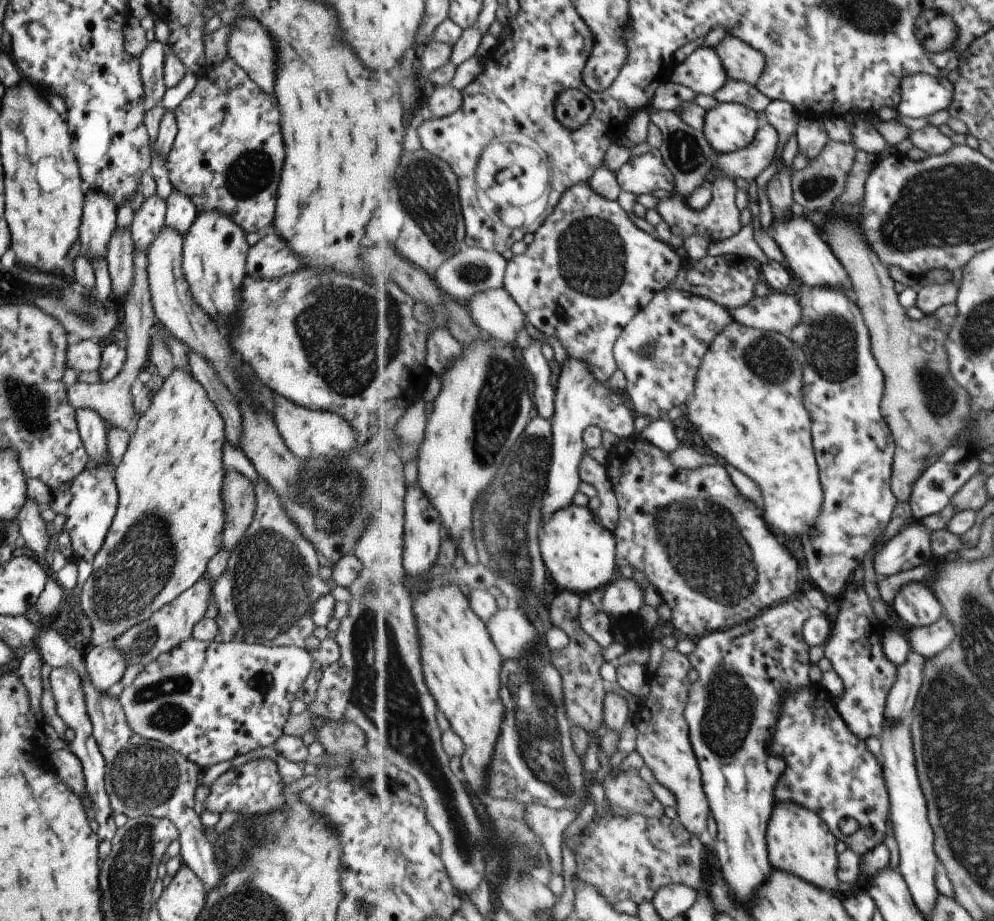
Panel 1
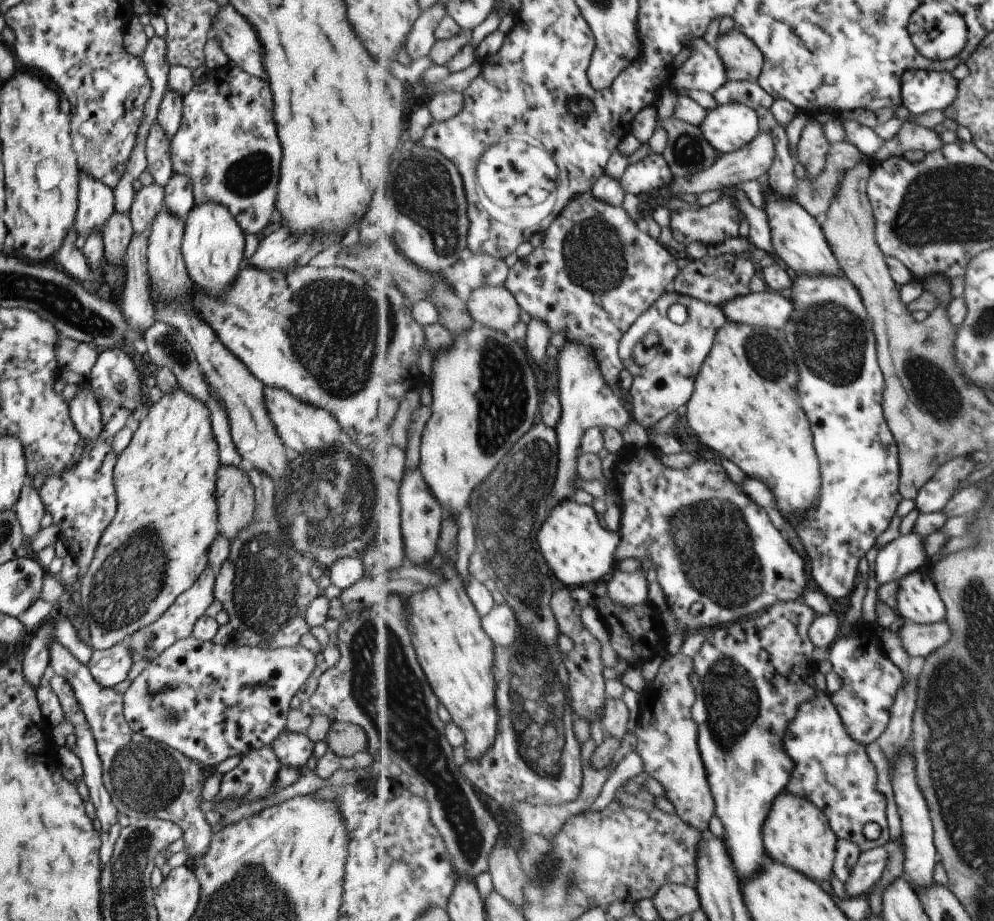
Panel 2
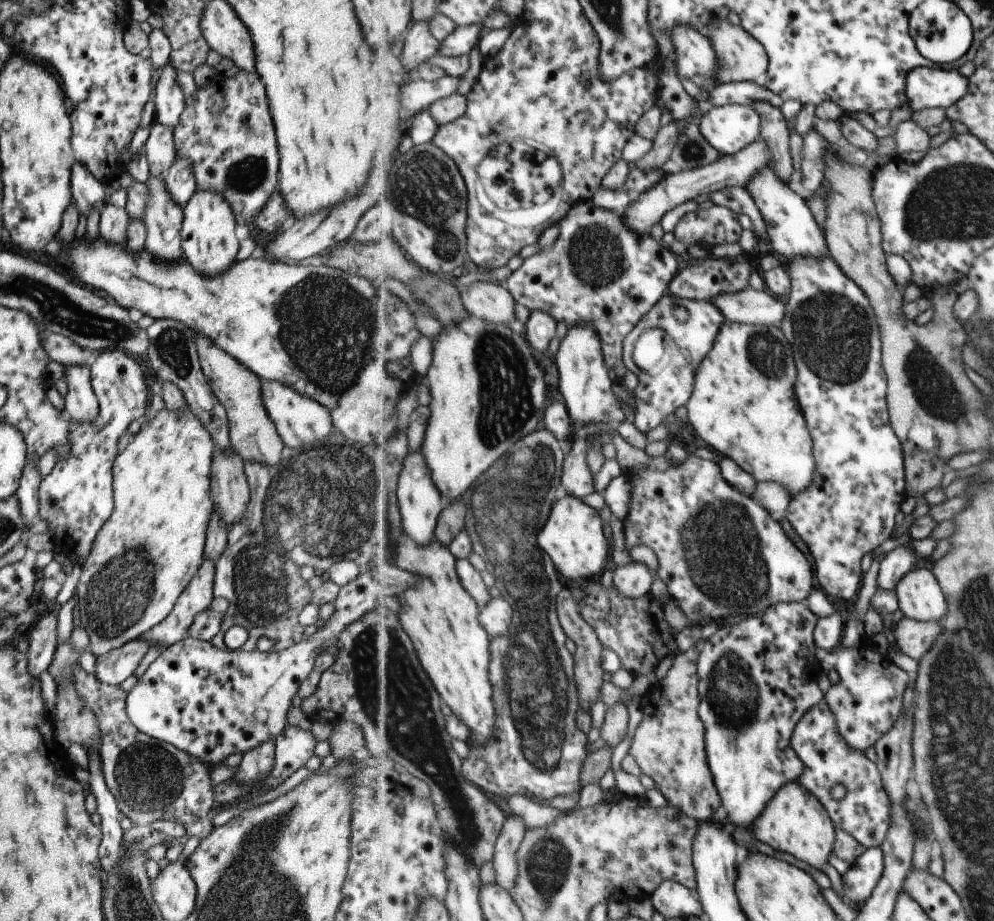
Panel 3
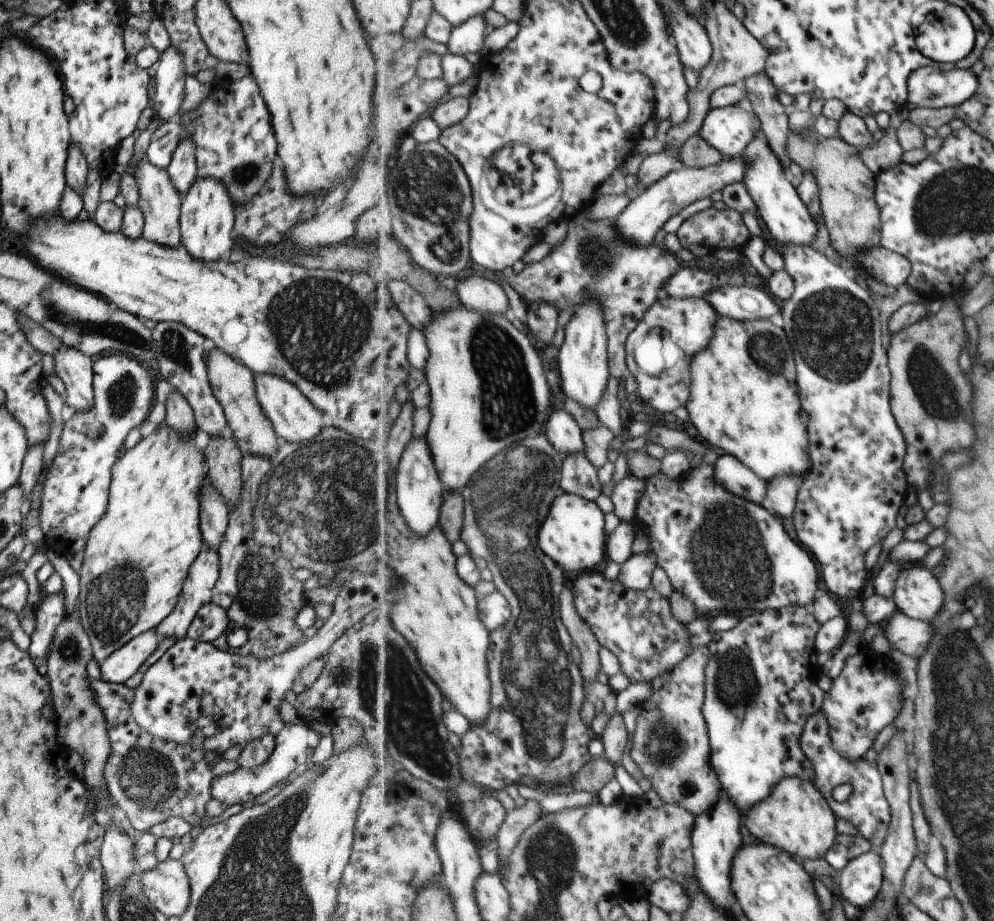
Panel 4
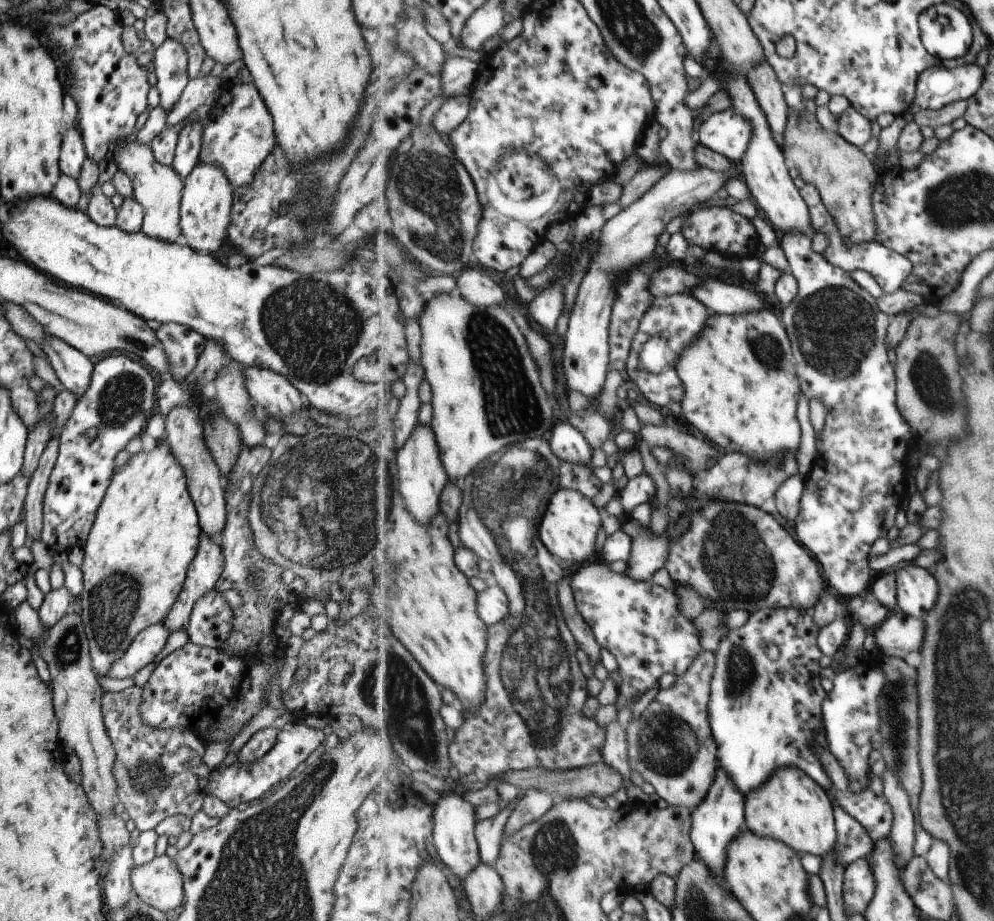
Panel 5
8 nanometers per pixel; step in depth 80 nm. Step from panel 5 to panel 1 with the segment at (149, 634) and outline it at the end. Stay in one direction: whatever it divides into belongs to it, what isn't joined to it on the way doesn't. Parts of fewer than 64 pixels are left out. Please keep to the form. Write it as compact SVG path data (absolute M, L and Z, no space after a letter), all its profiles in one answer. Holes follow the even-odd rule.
M112 645L85 649L83 657L89 680L102 693L119 682L126 667L121 653Z

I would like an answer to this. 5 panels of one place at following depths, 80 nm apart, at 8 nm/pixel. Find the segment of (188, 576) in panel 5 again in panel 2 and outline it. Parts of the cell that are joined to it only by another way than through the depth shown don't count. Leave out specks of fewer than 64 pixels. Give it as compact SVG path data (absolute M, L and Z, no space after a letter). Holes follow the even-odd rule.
M206 566L199 576L179 596L176 596L174 603L157 619L145 628L140 628L131 636L130 649L134 660L139 658L153 660L165 648L172 645L177 639L184 639L192 634L194 622L203 615L205 608L214 600L212 590L214 587L215 574Z

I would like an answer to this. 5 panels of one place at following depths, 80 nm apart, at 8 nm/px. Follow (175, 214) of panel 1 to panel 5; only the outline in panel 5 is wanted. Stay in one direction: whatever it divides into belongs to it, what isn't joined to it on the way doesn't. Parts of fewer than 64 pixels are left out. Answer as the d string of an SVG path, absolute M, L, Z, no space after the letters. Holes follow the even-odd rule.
M203 121L189 122L183 125L177 133L174 146L174 157L170 166L181 178L185 178L200 154L201 133Z

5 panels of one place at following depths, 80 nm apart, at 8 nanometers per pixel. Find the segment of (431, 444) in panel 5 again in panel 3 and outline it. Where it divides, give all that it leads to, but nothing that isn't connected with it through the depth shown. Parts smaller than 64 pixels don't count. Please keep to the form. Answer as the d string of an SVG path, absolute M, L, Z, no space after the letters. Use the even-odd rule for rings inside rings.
M421 449L410 451L404 460L404 467L398 482L398 503L402 512L402 525L405 533L409 534L418 545L428 545L436 538L439 517L447 503L444 494L439 490L432 477L432 470L427 464Z

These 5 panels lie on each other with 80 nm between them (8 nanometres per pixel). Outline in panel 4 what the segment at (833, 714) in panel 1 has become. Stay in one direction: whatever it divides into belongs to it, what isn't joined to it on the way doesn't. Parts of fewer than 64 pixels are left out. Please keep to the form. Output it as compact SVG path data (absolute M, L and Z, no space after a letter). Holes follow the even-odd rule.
M821 710L808 720L802 737L802 750L813 761L816 768L816 778L812 781L821 789L825 798L829 801L838 819L847 819L852 822L858 831L879 850L888 838L888 832L892 828L892 805L884 793L884 777L878 764L867 760L853 761L845 758L837 752L830 735L830 724L825 713ZM852 784L853 790L846 801L837 802L833 798L833 792L837 786Z

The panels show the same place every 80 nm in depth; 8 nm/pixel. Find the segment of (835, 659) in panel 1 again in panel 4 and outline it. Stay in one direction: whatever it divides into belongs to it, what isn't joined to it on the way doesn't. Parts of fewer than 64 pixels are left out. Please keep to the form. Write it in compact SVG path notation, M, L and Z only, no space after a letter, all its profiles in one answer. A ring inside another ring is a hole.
M862 644L856 655L847 658L845 667L832 681L822 708L828 718L830 735L837 752L850 761L863 760L877 734L897 718L906 688L904 674L895 667L893 659L876 654L871 647Z

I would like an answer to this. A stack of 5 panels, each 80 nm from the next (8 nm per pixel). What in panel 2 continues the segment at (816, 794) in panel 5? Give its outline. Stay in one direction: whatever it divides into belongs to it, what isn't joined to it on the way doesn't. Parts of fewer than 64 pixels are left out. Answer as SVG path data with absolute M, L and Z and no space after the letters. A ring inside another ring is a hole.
M783 790L772 804L764 828L764 846L771 857L789 864L814 881L829 881L834 874L839 838L822 808L808 798Z

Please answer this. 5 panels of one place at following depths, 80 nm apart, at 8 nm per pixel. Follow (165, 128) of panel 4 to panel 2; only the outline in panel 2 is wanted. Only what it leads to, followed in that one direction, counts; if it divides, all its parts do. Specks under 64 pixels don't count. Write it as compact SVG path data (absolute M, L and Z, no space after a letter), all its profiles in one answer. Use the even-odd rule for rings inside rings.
M157 122L149 128L144 155L147 161L146 171L151 175L153 183L164 188L166 180L172 175L170 140Z

